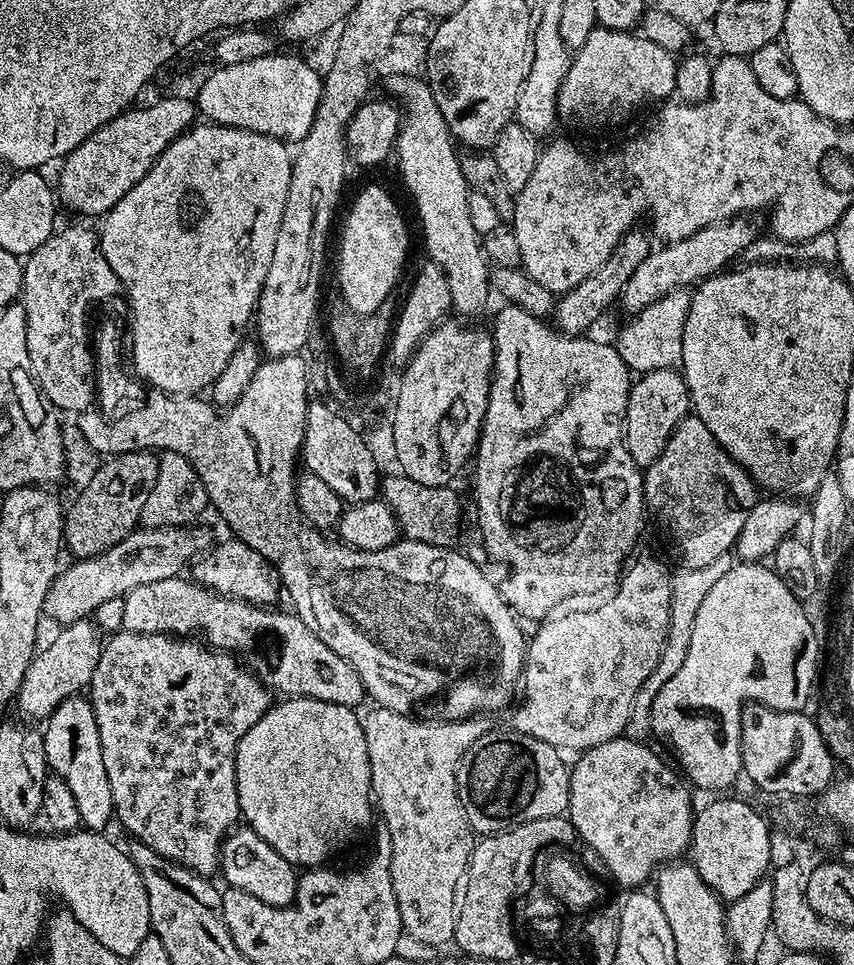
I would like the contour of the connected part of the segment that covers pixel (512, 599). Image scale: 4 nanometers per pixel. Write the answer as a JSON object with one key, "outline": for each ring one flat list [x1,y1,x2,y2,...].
{"outline":[[504,306,497,314,496,329,491,329,490,332,496,346,492,394,488,399,486,418,480,431,480,443,474,453,476,512,480,515,480,536,484,539,484,548,490,559,497,560,500,564,508,564,508,577,504,584,502,580,499,585,504,601,512,607,517,617,533,622,545,619,555,609,552,607,559,602,560,596,588,596,591,592,602,591,603,588,611,589,622,575,622,565,633,555,632,547,640,536,640,527,644,524,644,516,646,517,642,470,634,462,634,458,630,458,630,450,624,441,624,419,628,395,634,383,633,373,626,366,626,362,622,362,620,349,615,343,602,345,588,340,584,334,566,336,555,327,547,328,544,324,547,323,541,317,515,306]]}

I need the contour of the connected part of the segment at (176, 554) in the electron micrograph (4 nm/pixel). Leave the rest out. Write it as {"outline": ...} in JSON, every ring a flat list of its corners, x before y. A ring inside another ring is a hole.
{"outline":[[141,527,139,530,130,533,126,538,122,538,122,542,110,546,97,556,77,559,75,562,72,562,76,564,70,565,69,568,61,567,44,598,43,615,47,619,49,616,50,619,57,620,57,625,60,626,72,624,76,620,91,617,93,612,98,610,98,606,102,605,102,602,123,597,130,590,134,590,134,586,147,586,148,583,159,582,162,578,174,578,181,575,185,571,183,568,188,563,189,567,210,544,207,534,202,529,194,527]]}

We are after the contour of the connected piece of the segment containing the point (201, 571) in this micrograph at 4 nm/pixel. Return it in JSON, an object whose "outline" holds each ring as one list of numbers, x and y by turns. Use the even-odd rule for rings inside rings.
{"outline":[[228,538,225,544,220,544,217,548,209,547,195,561,195,568,194,579,197,584,203,584,204,587,234,600,247,600,257,606,272,606,282,596,282,585,276,569,266,557,235,538]]}

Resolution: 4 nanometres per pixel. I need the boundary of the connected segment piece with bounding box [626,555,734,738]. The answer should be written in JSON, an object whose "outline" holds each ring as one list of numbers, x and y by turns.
{"outline":[[731,555,719,556,714,558,714,562,710,562,710,566,681,567,680,572,678,570,672,572,672,626,668,630,668,640,664,643,662,658,658,658,658,666,654,666,650,678,646,678,646,682,642,682,642,686,634,698,634,706,630,710,626,729,629,737,644,738,644,735,647,737,651,733,652,703,658,690,662,690,662,686,666,682,670,682,670,678,674,678,674,674,678,674,682,662,686,662,686,650,690,642,694,614,698,614,698,606,702,606,702,598,706,598,710,586,714,586,714,582,718,582,718,578,722,578,722,574,729,572,733,563]]}

